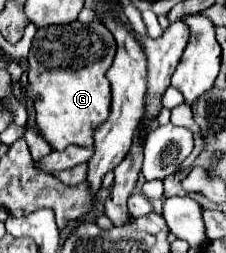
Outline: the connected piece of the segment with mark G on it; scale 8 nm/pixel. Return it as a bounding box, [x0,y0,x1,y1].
[28,19,116,151]

